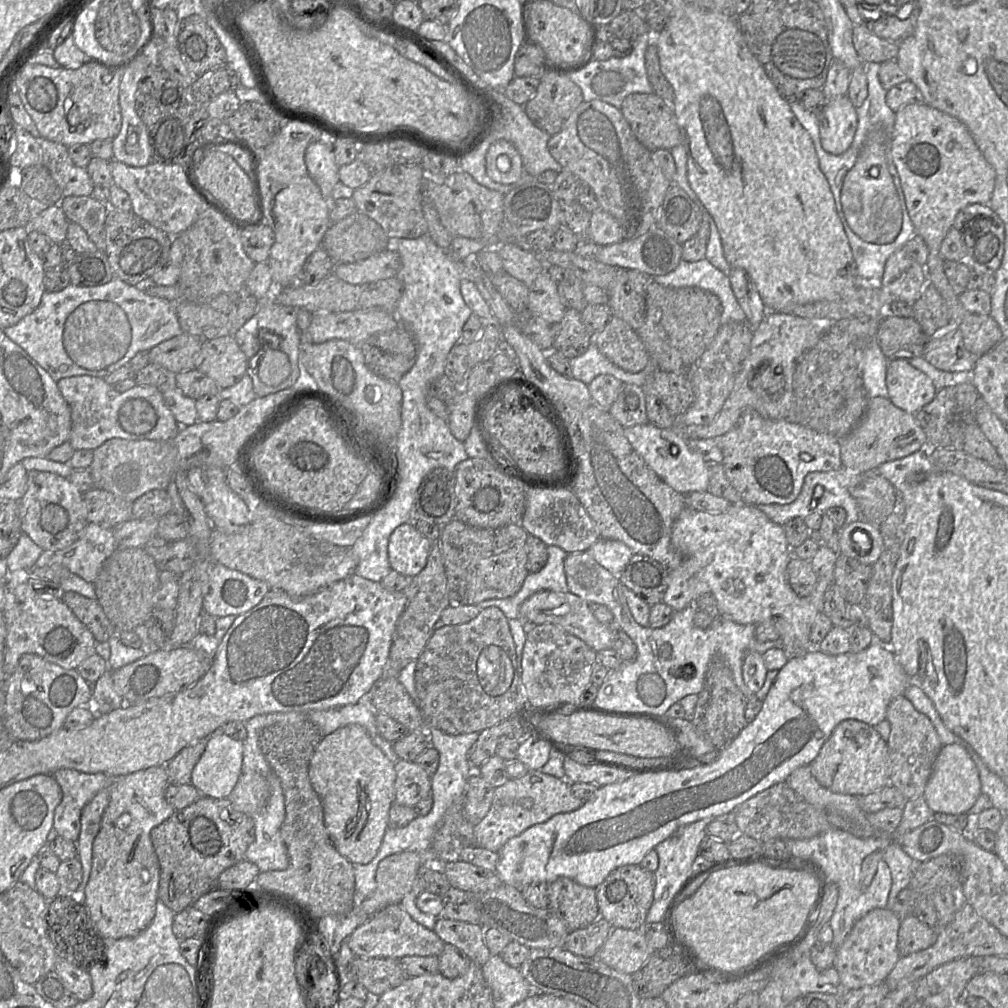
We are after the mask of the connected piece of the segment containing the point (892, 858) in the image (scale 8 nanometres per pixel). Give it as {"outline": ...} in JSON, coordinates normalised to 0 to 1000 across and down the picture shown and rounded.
{"outline":[[[884,835],[876,849],[884,863],[885,879],[879,901],[885,903],[891,886],[902,879],[909,856],[890,835]]]}

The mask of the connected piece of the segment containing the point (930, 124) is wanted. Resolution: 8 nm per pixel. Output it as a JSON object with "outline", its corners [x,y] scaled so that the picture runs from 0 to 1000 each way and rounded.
{"outline":[[[914,101],[896,105],[888,112],[888,116],[884,154],[908,230],[917,237],[922,246],[918,264],[921,282],[926,283],[937,297],[942,310],[943,323],[948,323],[953,329],[958,346],[971,355],[985,346],[996,335],[995,331],[984,313],[962,311],[952,302],[951,294],[947,292],[938,274],[933,245],[955,206],[963,202],[981,202],[987,185],[987,169],[969,146],[959,126],[943,114]]]}

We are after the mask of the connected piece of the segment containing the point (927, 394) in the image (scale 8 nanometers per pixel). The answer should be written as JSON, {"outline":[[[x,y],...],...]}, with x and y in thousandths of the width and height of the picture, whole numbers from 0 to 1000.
{"outline":[[[899,356],[881,359],[879,381],[884,399],[903,411],[913,408],[930,390],[925,377]]]}

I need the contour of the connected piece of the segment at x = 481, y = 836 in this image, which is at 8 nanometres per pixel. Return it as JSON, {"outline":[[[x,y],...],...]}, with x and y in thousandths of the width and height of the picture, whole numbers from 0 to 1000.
{"outline":[[[525,764],[518,771],[505,773],[498,780],[490,782],[484,807],[469,817],[470,838],[494,846],[505,832],[527,819],[539,816],[552,808],[567,806],[578,797],[567,788],[562,773],[540,768],[536,764]]]}

